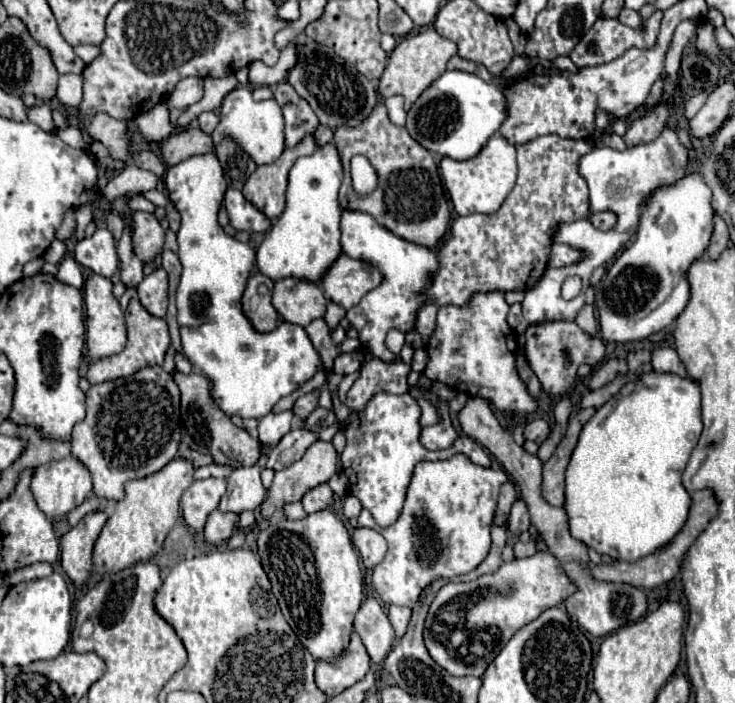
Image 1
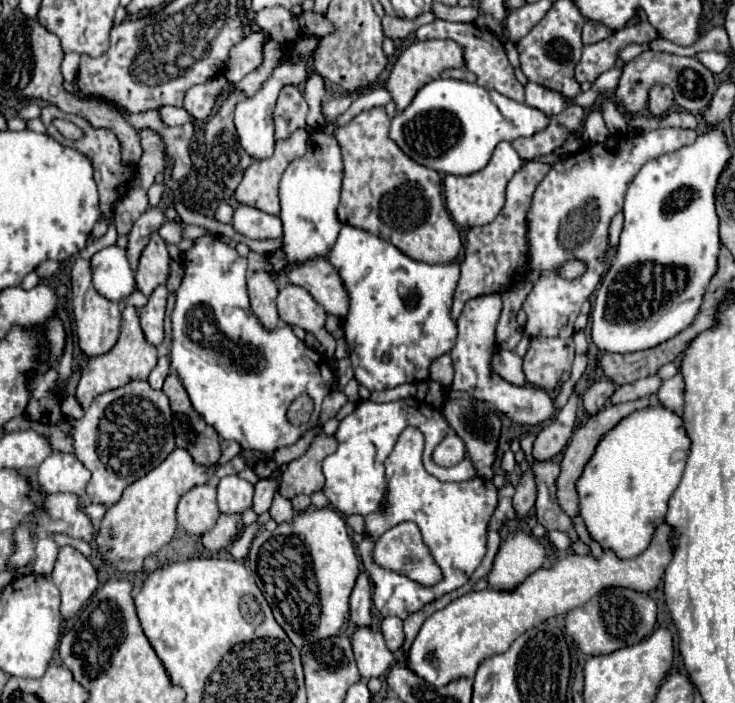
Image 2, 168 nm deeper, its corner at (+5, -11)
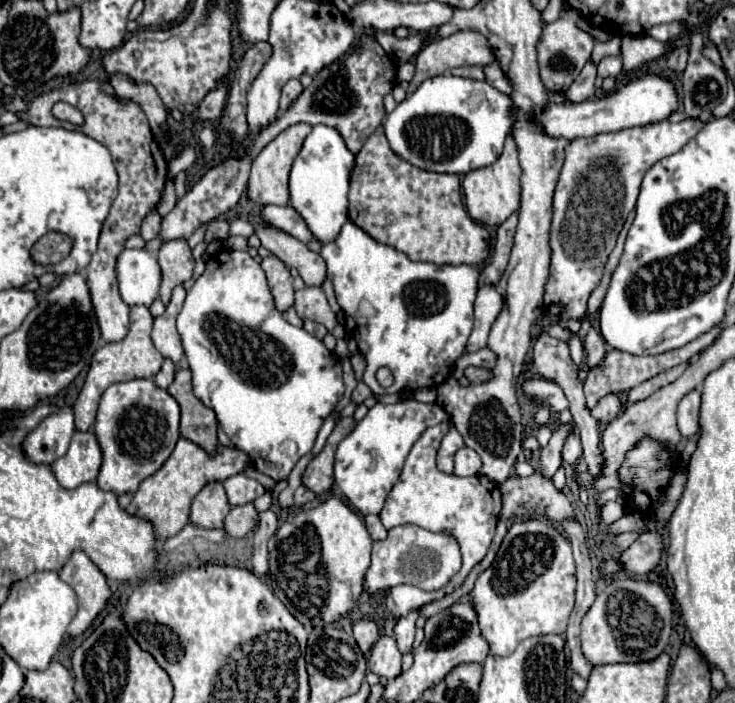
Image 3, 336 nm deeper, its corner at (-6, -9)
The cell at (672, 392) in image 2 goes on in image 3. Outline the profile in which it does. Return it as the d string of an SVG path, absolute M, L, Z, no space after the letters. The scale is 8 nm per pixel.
M695 388L689 394L685 394L677 406L677 428L685 438L697 434L699 430L699 400L701 392L699 388Z

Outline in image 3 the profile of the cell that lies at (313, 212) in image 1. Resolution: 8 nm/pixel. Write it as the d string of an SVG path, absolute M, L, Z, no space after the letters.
M325 124L313 126L293 162L289 176L291 206L301 214L307 228L321 244L333 242L347 222L347 190L353 164L355 154L347 148L343 136L335 128Z

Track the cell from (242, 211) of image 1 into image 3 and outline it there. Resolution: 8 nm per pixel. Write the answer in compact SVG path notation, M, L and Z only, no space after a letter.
M263 206L259 218L263 224L283 230L283 232L291 234L293 238L299 238L301 242L313 240L313 234L307 230L307 224L295 212L293 206Z

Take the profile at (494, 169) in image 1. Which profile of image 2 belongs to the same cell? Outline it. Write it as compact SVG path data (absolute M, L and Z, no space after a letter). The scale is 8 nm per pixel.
M500 142L490 158L490 162L474 174L468 176L446 176L444 178L444 194L446 194L446 206L452 214L454 222L462 228L472 226L484 226L492 222L506 202L506 186L508 180L524 166L526 162L518 156L518 152L512 148L510 142Z

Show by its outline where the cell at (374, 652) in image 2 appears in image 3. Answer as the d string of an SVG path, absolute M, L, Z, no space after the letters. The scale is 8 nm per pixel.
M381 636L369 652L367 666L377 676L383 676L387 680L397 678L401 674L401 652L397 648L395 638Z

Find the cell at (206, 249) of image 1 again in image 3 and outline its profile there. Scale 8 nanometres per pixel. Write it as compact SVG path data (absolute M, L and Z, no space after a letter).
M221 250L209 258L205 272L187 292L183 310L177 316L177 330L193 374L195 396L215 412L223 432L251 458L251 464L259 472L273 480L287 478L299 458L311 452L323 420L345 392L337 356L329 352L321 340L303 328L291 326L275 310L261 266L249 252L241 250Z

